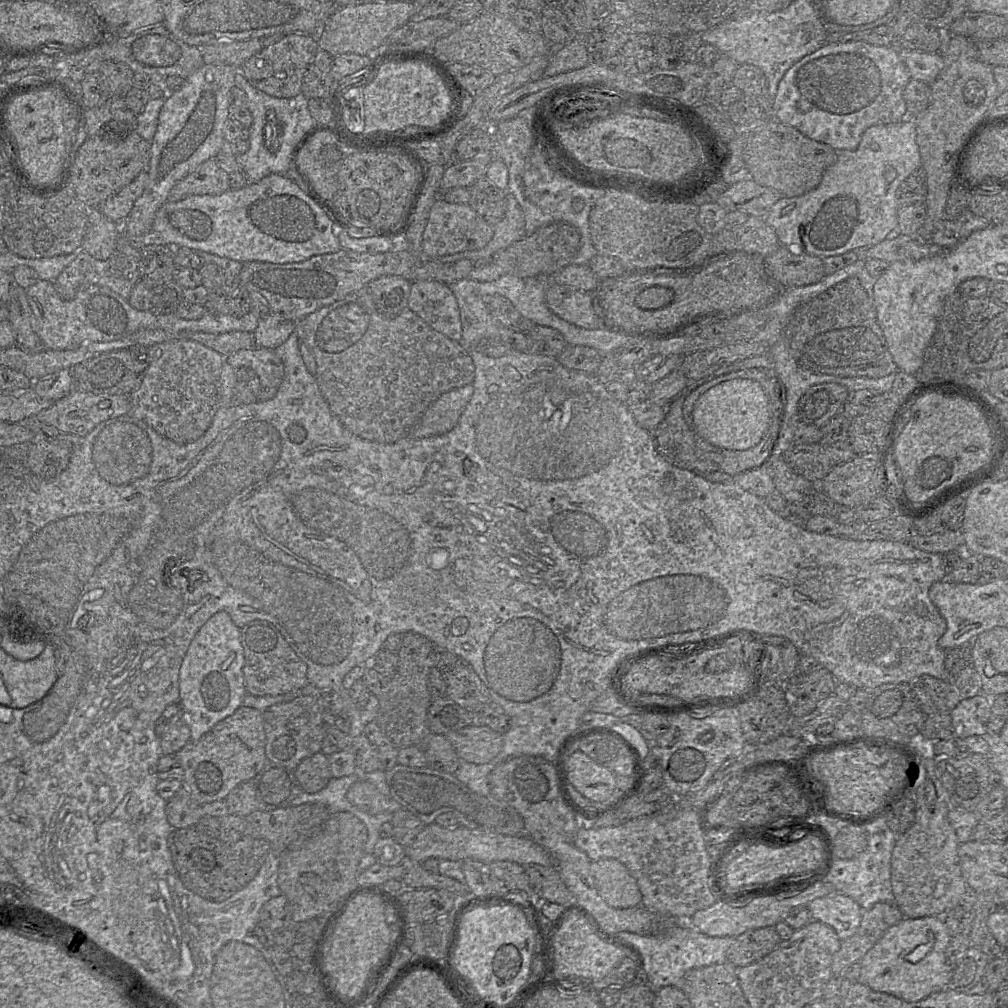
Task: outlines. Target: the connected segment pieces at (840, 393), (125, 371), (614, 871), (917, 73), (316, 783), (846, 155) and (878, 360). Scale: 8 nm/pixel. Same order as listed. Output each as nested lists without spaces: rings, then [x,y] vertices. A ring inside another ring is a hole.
[[[820,383],[809,387],[800,397],[797,414],[800,423],[822,427],[841,412],[850,391],[837,383]]]
[[[142,345],[102,353],[70,368],[73,388],[94,394],[127,394],[136,390],[149,366],[149,348]]]
[[[604,858],[591,861],[595,887],[603,900],[614,908],[642,905],[642,895],[634,877],[618,860]]]
[[[899,49],[899,53],[912,79],[932,83],[943,68],[943,58],[939,52]]]
[[[322,751],[302,760],[293,774],[302,791],[310,794],[325,788],[332,779],[328,757]]]
[[[913,118],[890,124],[876,124],[867,128],[855,150],[836,150],[837,161],[823,174],[819,185],[796,197],[782,197],[765,216],[779,243],[790,249],[827,257],[840,255],[853,249],[864,249],[877,244],[898,231],[896,190],[914,170],[921,167],[921,158],[916,143],[916,125]]]
[[[856,277],[847,278],[816,297],[798,304],[788,317],[785,338],[791,342],[791,347],[796,350],[798,364],[815,374],[881,378],[898,371],[877,322],[874,300],[868,297]]]

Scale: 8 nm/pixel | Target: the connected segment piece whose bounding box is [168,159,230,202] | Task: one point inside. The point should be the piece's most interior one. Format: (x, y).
(209, 178)

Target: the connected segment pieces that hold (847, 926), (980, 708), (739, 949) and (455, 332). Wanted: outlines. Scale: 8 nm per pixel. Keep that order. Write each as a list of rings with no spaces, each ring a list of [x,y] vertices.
[[[837,892],[814,899],[807,908],[812,920],[832,927],[841,941],[848,939],[857,931],[864,912],[850,896]]]
[[[978,694],[962,699],[950,712],[953,735],[961,739],[972,735],[986,735],[991,715],[991,698],[988,696]]]
[[[772,926],[748,930],[734,938],[727,961],[737,967],[749,965],[771,953],[781,941]]]
[[[432,280],[413,281],[408,307],[434,330],[461,341],[459,306],[449,285]]]

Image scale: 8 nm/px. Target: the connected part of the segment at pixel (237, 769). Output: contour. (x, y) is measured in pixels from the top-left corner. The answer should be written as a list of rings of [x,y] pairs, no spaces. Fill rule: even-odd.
[[[241,706],[203,737],[189,741],[175,756],[184,769],[182,785],[196,803],[224,801],[236,786],[253,781],[267,763],[263,712]]]

